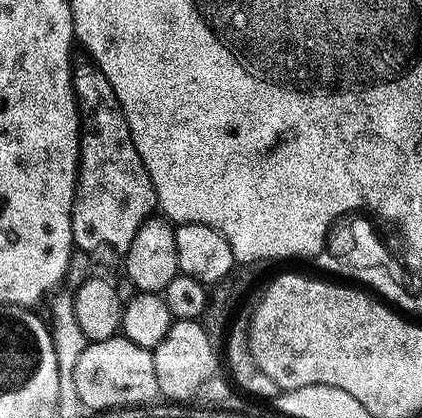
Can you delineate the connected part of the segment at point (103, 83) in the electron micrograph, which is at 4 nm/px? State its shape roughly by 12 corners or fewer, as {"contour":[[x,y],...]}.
{"contour":[[76,65],[79,182],[73,246],[126,259],[156,213],[125,112]]}

